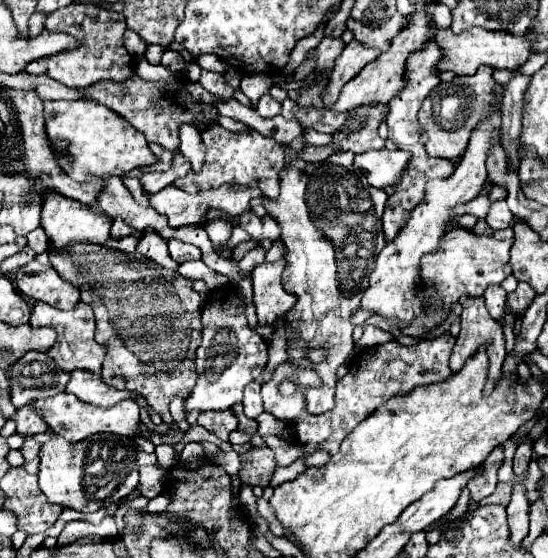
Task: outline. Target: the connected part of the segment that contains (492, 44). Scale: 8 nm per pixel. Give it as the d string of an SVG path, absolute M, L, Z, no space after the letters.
M471 27L461 33L439 29L435 35L435 43L443 47L439 71L453 71L455 75L473 75L479 65L491 65L495 69L517 69L531 55L531 41L527 37L515 37L507 31L487 31L481 27Z

